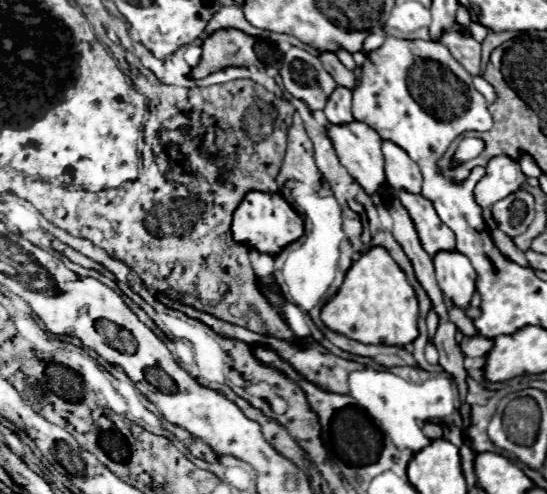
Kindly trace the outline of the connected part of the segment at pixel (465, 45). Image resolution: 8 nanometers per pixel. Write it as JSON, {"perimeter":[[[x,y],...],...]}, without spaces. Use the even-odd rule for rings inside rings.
{"perimeter":[[[454,25],[452,31],[444,33],[440,43],[448,47],[450,55],[470,73],[480,75],[480,43],[472,37],[464,37],[458,31],[458,25]]]}

